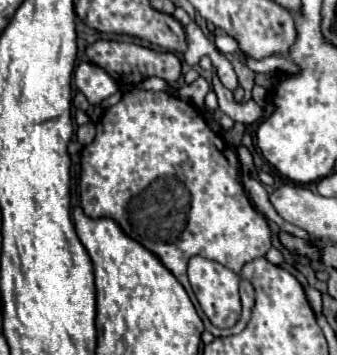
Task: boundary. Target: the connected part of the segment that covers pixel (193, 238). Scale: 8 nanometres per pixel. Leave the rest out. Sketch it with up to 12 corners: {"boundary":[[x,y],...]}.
{"boundary":[[127,91],[81,151],[87,217],[177,277],[271,247],[195,105]]}

